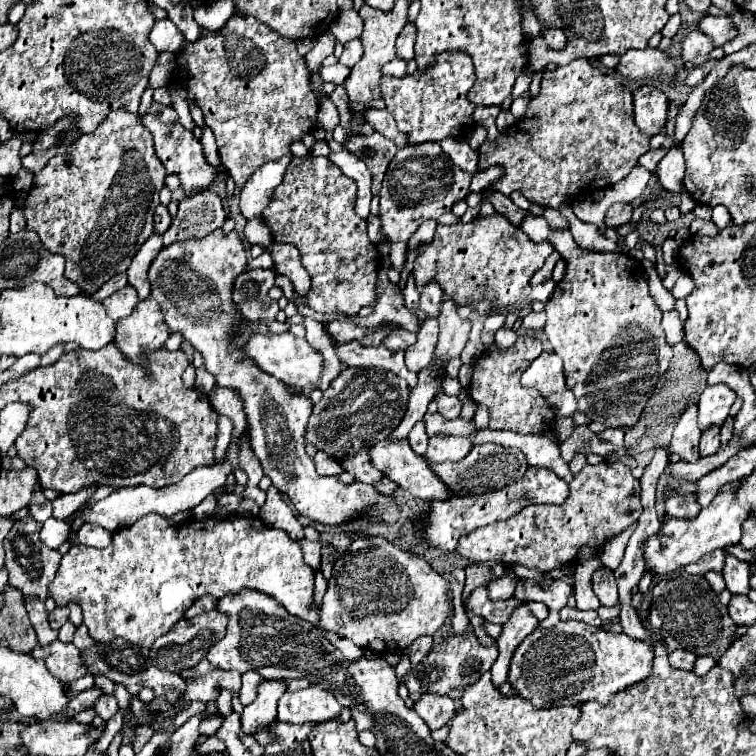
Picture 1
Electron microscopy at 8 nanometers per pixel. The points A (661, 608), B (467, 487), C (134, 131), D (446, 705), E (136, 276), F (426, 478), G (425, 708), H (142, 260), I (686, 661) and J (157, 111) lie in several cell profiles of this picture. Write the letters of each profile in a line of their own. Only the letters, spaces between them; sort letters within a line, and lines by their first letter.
A
B
C
D G
E H
F
I
J

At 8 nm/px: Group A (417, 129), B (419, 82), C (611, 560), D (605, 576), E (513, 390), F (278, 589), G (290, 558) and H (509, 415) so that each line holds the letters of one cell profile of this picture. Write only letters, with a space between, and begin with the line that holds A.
A B
C
D
E H
F G

